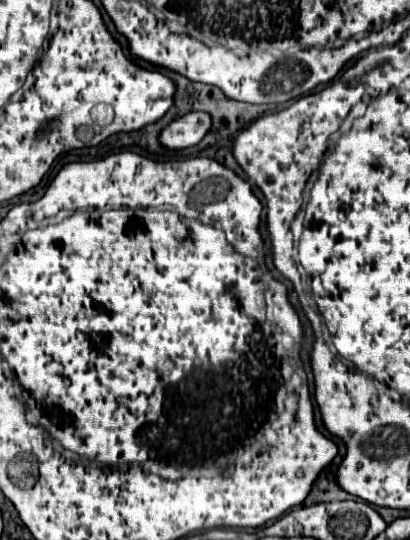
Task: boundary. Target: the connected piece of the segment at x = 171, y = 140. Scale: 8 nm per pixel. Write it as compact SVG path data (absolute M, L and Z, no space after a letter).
M186 113L184 117L174 119L170 125L166 125L158 137L160 145L164 149L186 149L196 145L208 131L210 131L212 119L206 113Z

